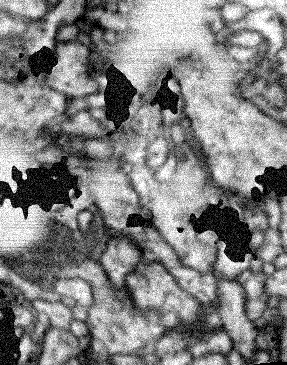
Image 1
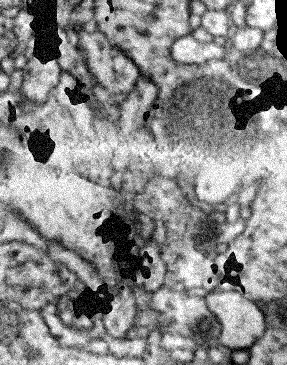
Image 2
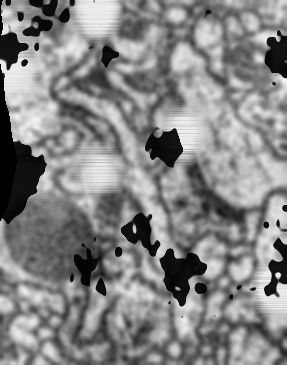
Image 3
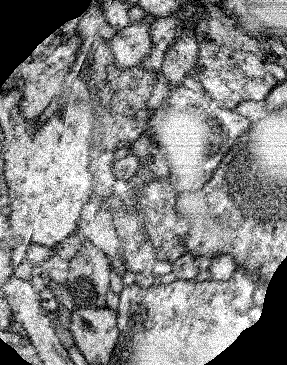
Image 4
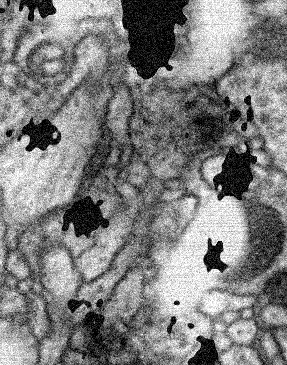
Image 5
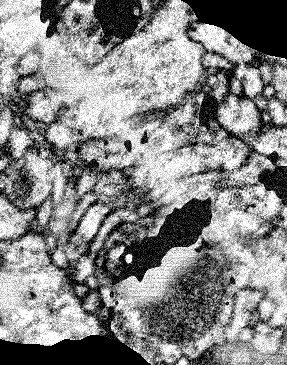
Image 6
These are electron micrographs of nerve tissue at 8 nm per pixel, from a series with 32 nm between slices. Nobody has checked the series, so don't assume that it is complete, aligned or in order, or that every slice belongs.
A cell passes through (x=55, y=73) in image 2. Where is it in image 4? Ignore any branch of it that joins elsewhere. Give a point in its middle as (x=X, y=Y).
(x=130, y=44)

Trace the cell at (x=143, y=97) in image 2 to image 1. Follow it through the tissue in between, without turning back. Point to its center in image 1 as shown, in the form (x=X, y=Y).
(x=122, y=257)

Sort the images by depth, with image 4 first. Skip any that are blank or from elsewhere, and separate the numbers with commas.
4, 3, 6, 1, 5, 2

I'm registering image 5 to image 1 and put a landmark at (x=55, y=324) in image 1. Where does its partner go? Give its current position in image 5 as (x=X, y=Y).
(x=247, y=344)

